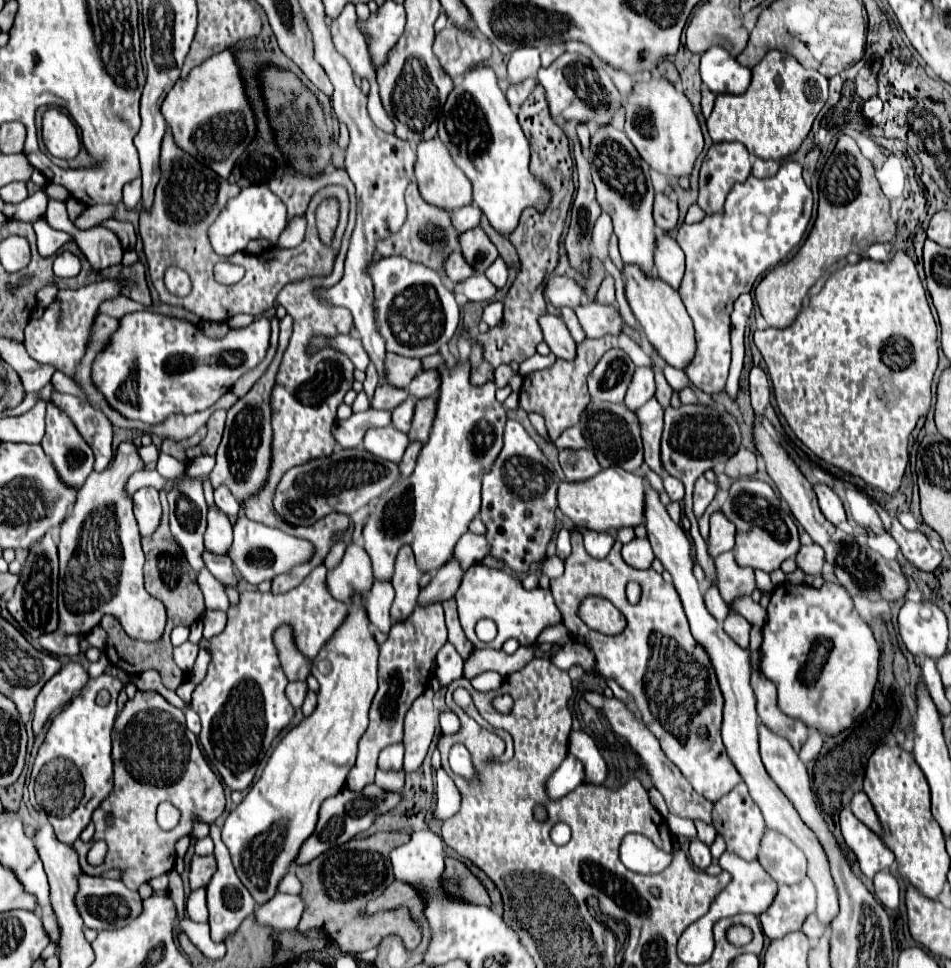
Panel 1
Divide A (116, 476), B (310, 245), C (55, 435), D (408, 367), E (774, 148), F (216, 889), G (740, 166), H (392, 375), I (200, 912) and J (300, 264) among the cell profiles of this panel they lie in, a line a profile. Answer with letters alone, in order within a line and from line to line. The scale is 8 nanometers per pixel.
A
B J
C
D H
E
F
G
I

